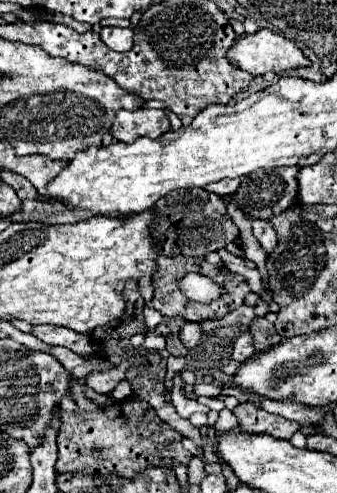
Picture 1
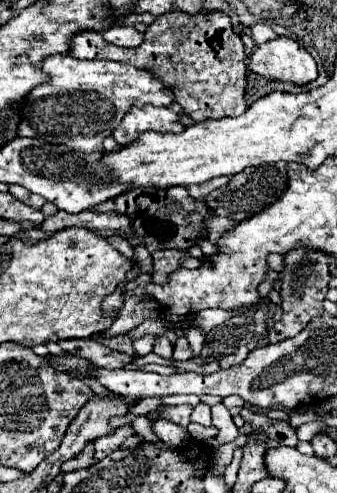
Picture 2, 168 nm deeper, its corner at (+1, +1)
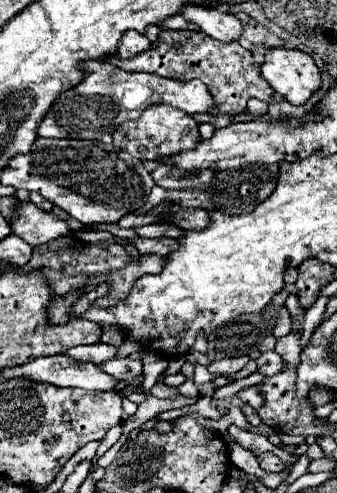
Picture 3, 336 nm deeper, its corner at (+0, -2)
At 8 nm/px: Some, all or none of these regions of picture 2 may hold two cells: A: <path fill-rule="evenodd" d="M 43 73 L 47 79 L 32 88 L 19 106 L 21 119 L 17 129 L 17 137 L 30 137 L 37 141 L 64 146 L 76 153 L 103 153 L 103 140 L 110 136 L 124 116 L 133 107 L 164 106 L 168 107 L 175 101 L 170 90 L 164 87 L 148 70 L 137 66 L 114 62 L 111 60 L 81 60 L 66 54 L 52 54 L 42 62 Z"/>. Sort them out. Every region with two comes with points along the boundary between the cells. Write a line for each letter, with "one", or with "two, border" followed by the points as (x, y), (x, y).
A: one

